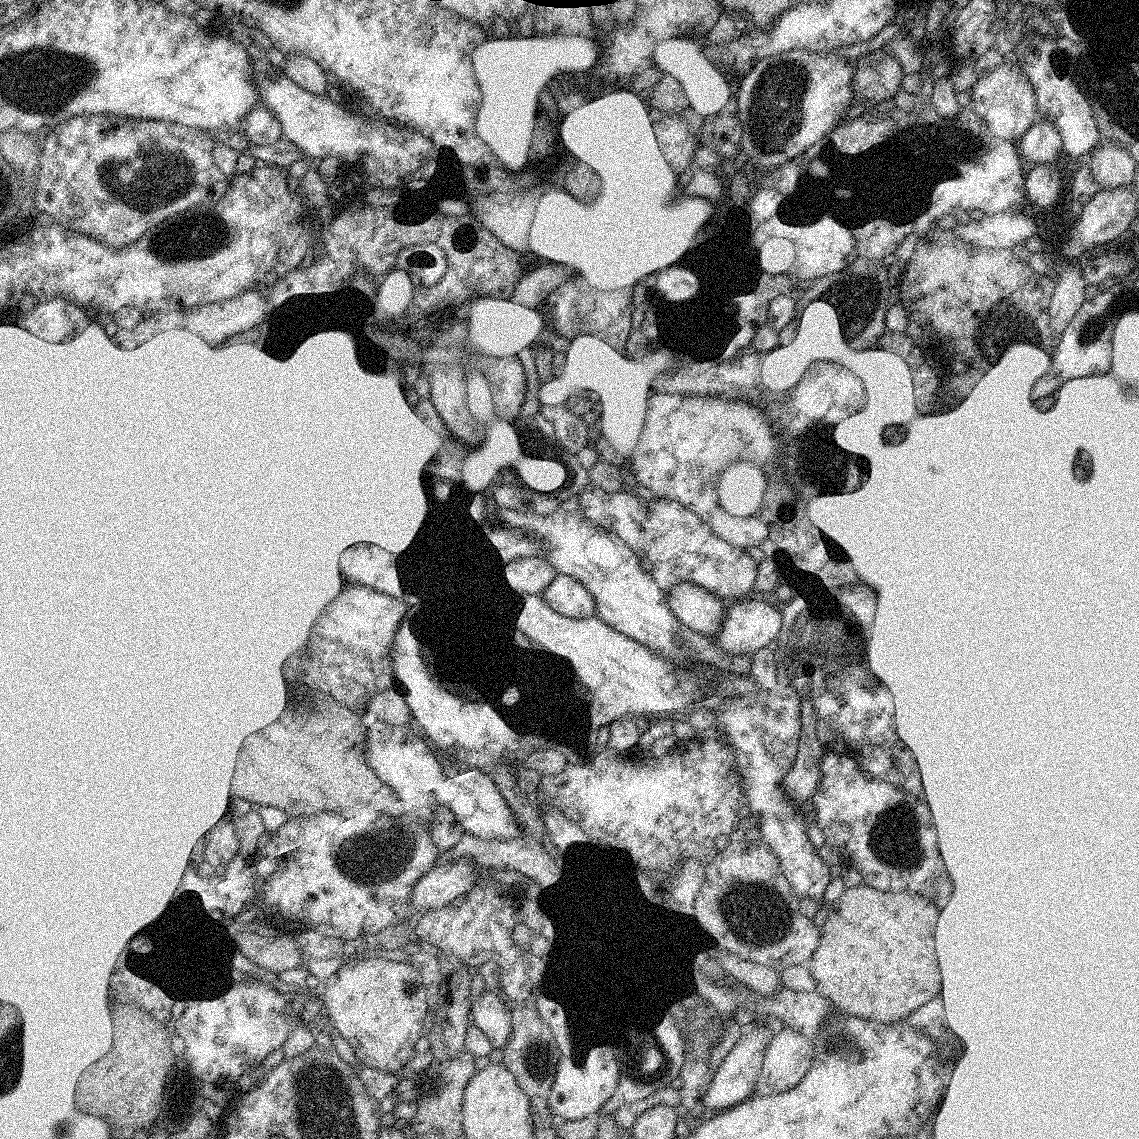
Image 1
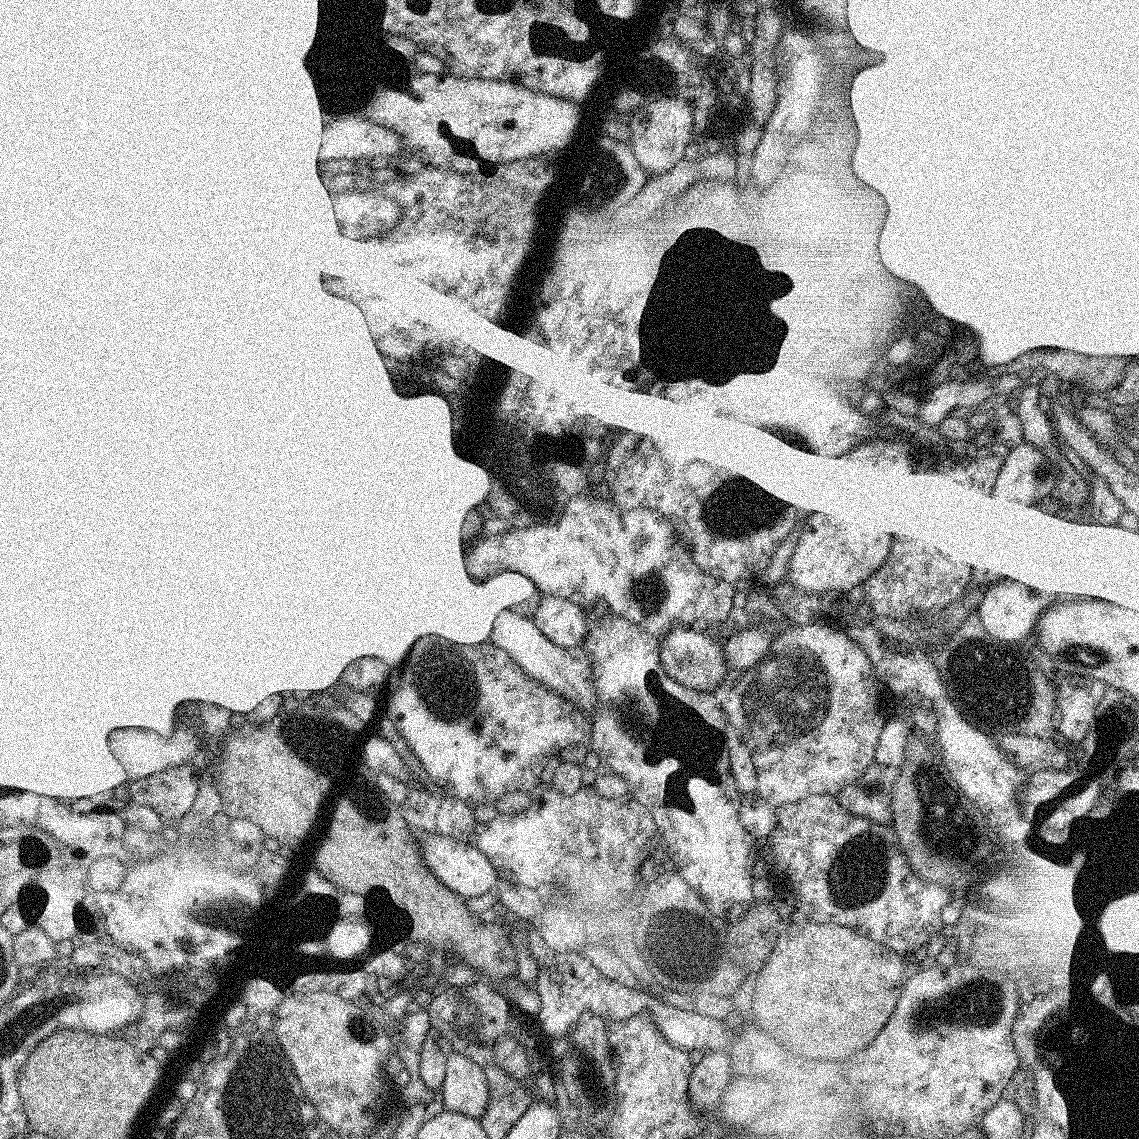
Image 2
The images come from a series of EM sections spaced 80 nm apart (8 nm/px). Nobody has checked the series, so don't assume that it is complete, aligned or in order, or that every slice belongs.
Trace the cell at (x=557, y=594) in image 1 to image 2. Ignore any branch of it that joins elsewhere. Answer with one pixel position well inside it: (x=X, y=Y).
(x=565, y=625)

